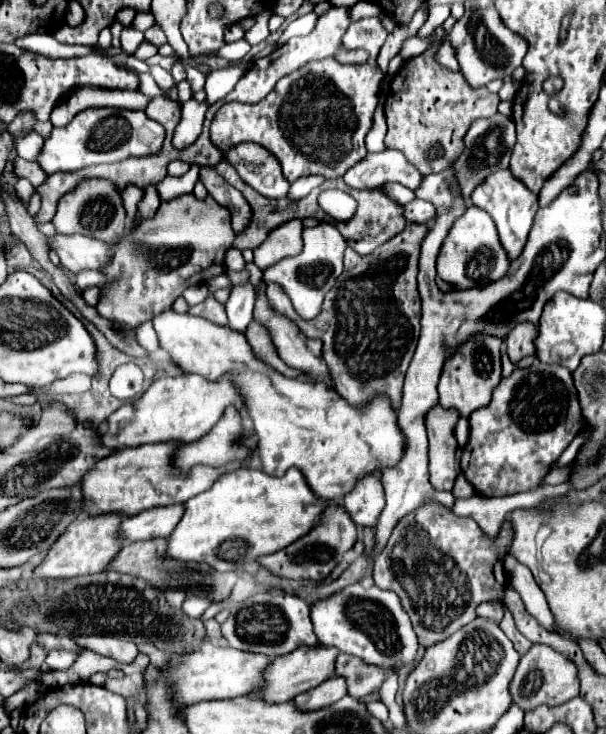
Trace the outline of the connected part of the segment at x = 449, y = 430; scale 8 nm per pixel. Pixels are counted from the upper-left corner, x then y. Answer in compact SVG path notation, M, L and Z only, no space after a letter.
M434 406L426 418L428 428L428 458L430 458L430 484L434 490L452 490L460 466L454 458L456 454L456 436L454 426L458 422L458 410Z

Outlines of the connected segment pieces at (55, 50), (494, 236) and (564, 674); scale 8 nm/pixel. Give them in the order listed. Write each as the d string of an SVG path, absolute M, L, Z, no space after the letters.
M30 34L26 38L18 38L14 44L18 48L26 50L26 52L42 54L42 56L48 56L48 58L76 58L88 54L102 54L96 48L92 50L92 46L62 44L52 34Z
M470 206L450 228L438 260L436 260L438 276L448 282L452 288L464 290L464 288L478 288L484 286L486 282L494 282L502 276L506 276L510 268L510 258L506 250L502 248L498 240L498 232L494 228L494 222L490 216L474 206Z
M534 644L518 664L518 670L512 680L512 700L522 708L522 710L532 710L538 704L548 704L548 706L560 706L574 696L580 694L580 680L578 680L578 666L562 652L556 652L550 646Z

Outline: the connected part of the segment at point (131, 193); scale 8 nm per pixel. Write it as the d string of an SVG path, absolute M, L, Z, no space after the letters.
M130 184L130 188L126 188L126 192L122 192L122 200L124 200L124 208L128 212L128 218L132 220L138 214L138 204L142 200L142 190L134 188Z

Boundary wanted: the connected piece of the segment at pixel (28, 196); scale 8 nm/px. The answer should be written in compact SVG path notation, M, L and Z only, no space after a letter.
M18 180L16 182L16 194L18 194L18 198L22 200L22 202L30 202L32 200L32 196L36 194L36 190L34 190L34 186L28 182L28 180Z

